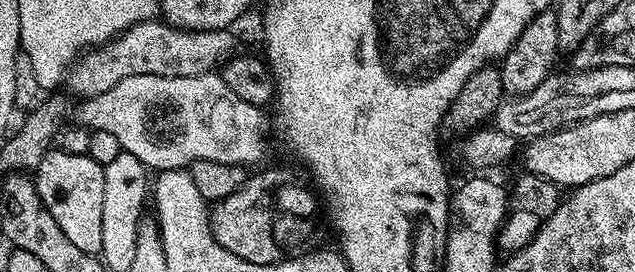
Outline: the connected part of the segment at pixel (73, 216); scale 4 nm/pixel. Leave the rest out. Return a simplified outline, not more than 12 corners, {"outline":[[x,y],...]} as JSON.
{"outline":[[52,149],[35,188],[65,237],[101,252],[105,173]]}

